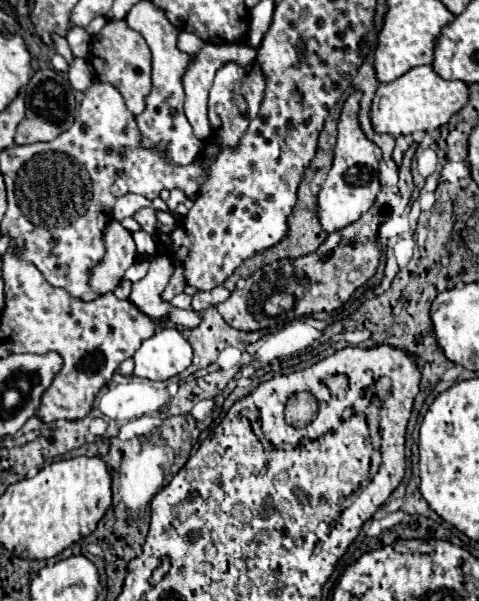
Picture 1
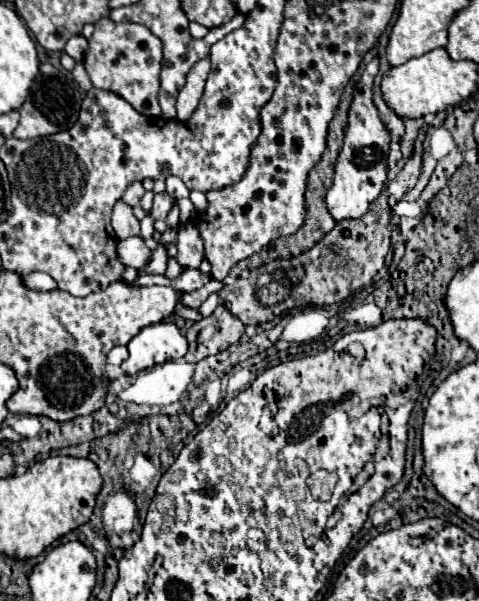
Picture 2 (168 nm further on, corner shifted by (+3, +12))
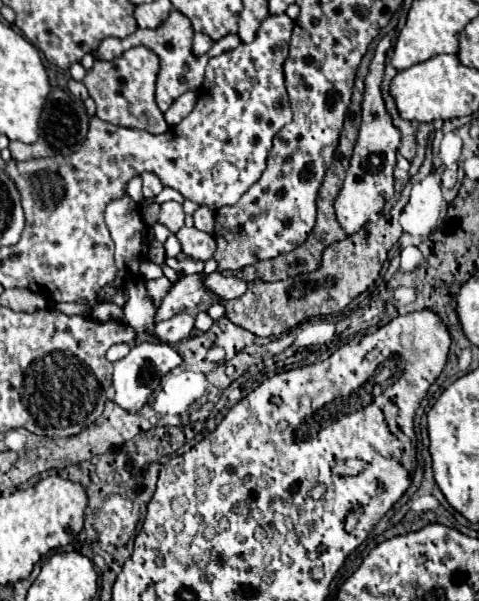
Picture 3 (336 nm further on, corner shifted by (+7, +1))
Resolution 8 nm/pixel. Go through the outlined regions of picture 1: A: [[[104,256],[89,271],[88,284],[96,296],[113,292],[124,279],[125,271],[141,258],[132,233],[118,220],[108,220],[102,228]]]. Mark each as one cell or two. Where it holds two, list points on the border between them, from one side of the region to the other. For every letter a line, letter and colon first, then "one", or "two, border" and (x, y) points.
A: one

